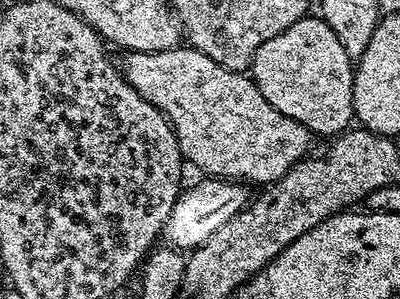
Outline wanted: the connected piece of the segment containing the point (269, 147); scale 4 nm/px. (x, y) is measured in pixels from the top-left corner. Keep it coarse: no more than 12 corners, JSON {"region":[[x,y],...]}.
{"region":[[190,47],[128,52],[188,166],[266,187],[313,135],[246,72]]}

